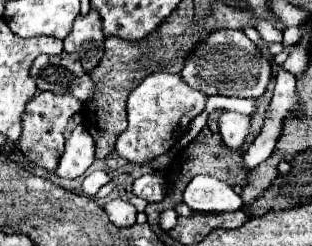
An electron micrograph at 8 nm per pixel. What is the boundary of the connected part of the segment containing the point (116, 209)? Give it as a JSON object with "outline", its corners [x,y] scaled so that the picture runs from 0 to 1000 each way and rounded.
{"outline":[[[394,809],[343,817],[337,858],[343,858],[349,890],[362,898],[362,915],[375,915],[375,923],[420,923],[420,915],[433,915],[439,858],[433,858],[433,841],[413,817],[394,817]]]}

